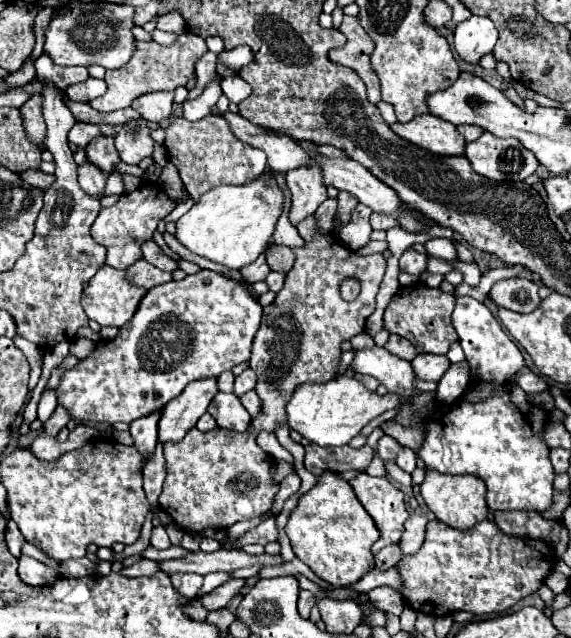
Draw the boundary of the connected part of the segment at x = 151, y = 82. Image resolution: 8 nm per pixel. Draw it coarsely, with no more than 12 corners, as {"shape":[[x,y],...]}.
{"shape":[[205,40],[137,42],[129,64],[106,70],[99,112],[129,108],[149,92],[173,92],[193,78]]}

